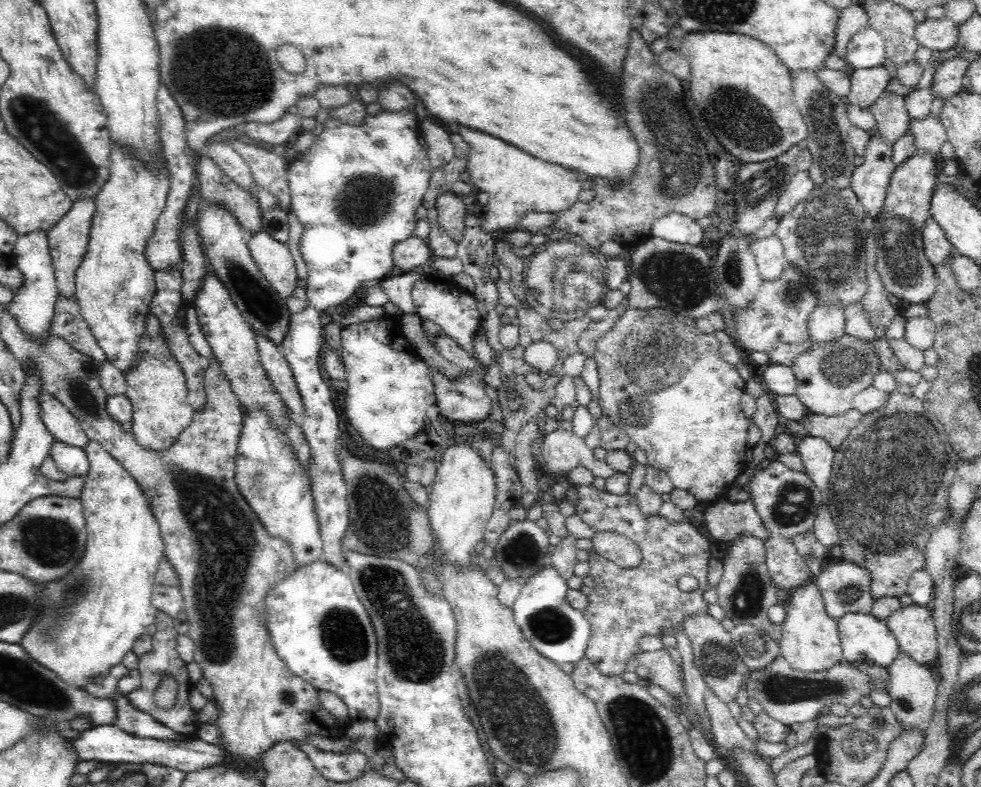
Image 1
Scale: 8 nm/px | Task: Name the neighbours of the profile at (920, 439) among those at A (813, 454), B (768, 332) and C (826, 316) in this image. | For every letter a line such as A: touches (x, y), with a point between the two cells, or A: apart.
A: touches (831, 472)
B: apart
C: apart

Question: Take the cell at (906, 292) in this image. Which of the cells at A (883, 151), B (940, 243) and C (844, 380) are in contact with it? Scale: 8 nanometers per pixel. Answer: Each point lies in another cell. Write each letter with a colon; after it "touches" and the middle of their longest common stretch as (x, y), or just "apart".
A: touches (885, 193)
B: touches (923, 243)
C: apart

